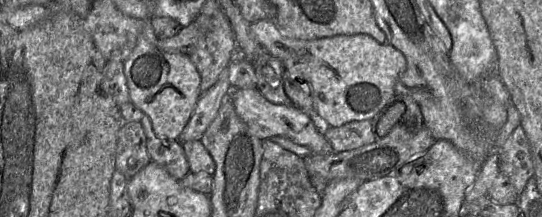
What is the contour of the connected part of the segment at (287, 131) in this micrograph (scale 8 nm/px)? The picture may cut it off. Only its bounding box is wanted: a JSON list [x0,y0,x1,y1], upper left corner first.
[230,88,333,154]

